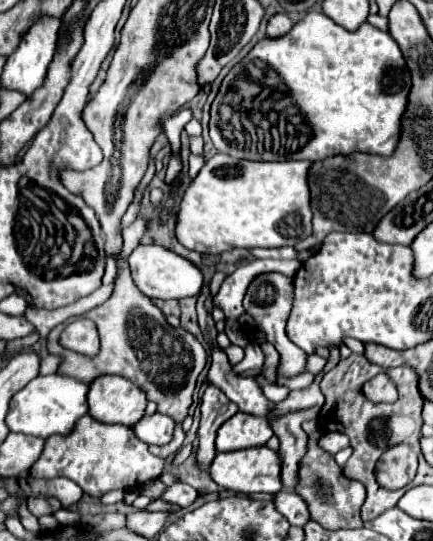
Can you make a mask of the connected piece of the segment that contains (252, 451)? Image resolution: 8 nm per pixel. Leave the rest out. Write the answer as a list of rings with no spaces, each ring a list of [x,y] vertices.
[[[269,446],[243,448],[235,452],[219,452],[211,464],[211,478],[233,492],[251,494],[251,492],[267,492],[275,494],[281,490],[281,456],[277,450]]]

